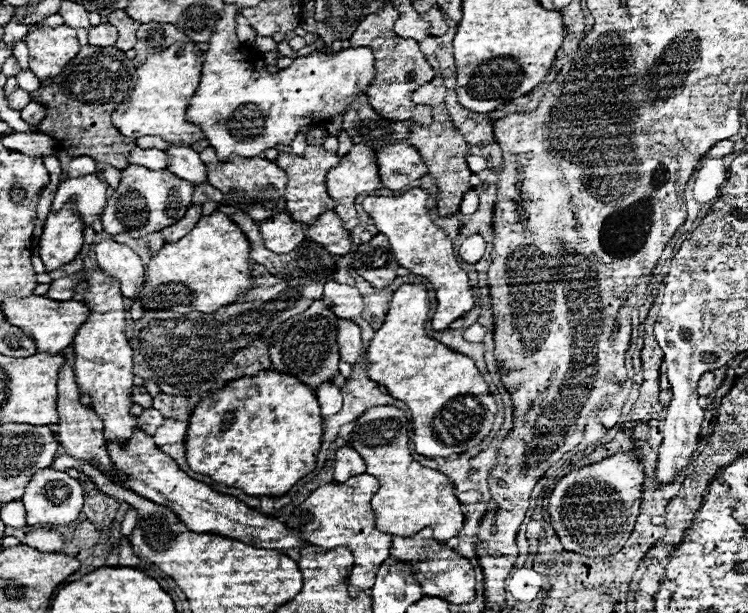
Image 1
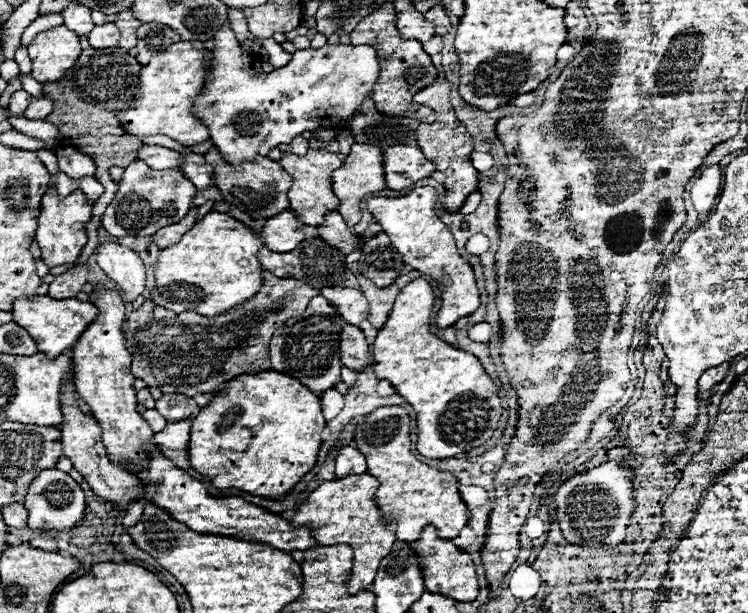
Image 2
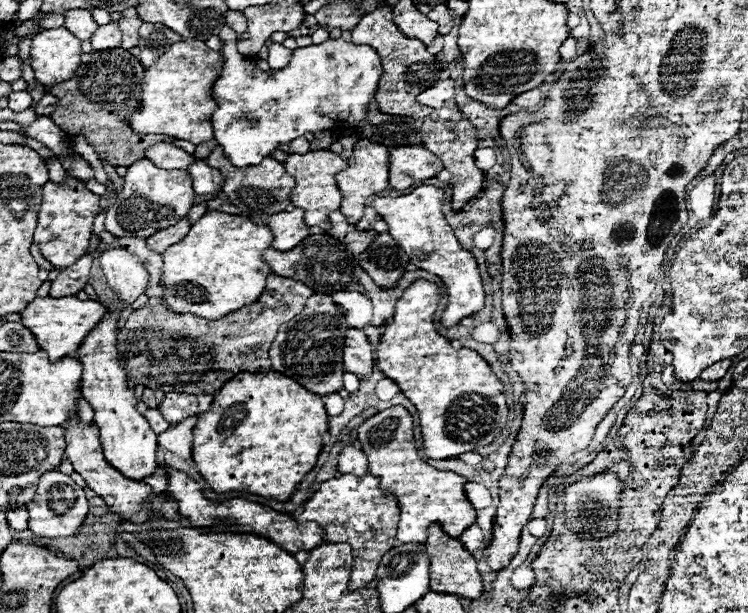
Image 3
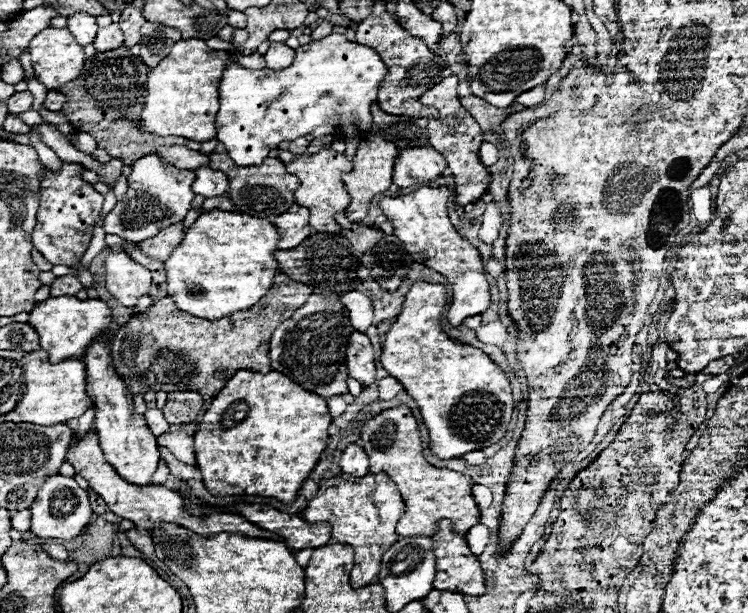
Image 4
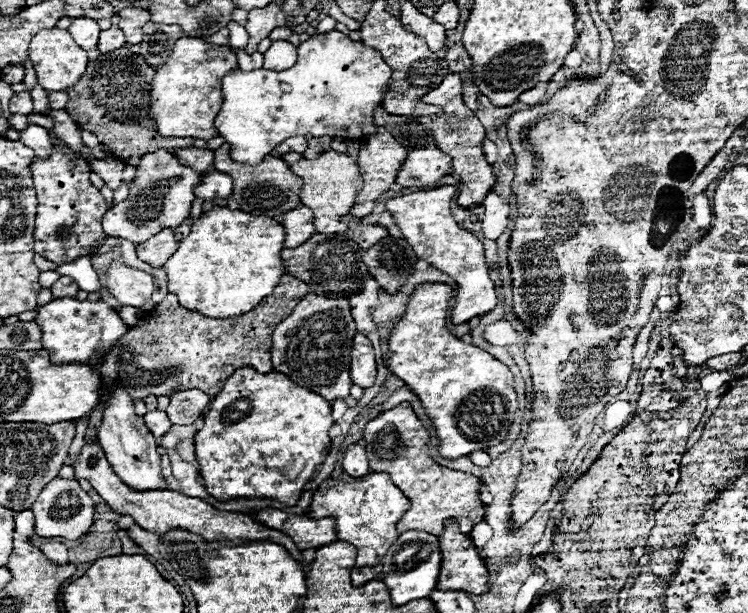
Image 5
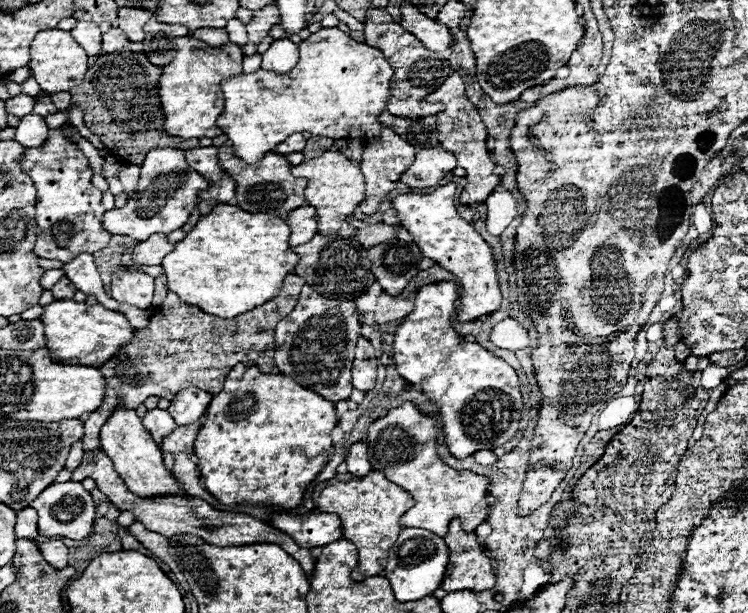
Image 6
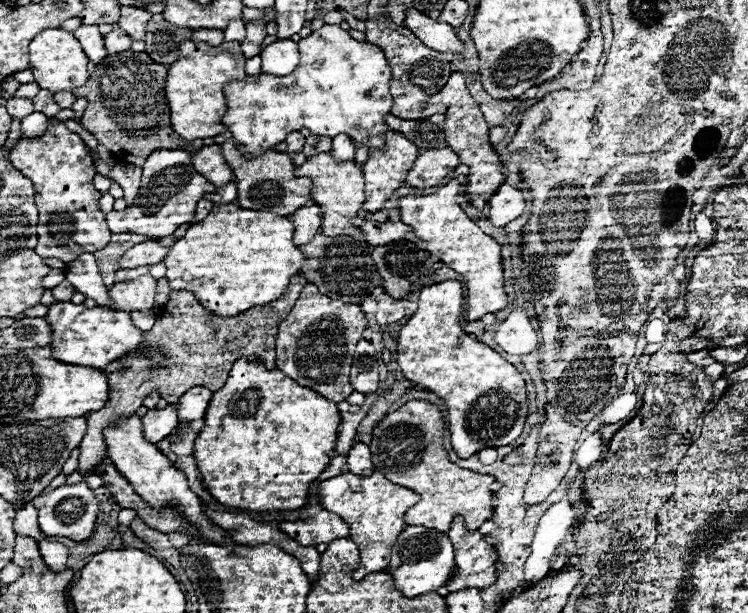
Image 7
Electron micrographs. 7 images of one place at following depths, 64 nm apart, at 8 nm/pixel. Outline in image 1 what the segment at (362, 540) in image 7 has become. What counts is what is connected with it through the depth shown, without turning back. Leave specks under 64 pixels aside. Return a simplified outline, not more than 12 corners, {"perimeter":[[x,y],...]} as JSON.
{"perimeter":[[378,480],[316,488],[288,528],[308,544],[354,554],[350,596],[374,584],[392,534],[376,528]]}

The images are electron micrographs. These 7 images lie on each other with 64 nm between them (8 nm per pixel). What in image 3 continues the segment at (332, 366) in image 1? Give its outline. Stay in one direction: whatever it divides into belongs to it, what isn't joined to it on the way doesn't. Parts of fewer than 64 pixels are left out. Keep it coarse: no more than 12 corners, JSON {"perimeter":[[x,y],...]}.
{"perimeter":[[310,296],[270,346],[272,370],[320,396],[342,390],[348,324]]}

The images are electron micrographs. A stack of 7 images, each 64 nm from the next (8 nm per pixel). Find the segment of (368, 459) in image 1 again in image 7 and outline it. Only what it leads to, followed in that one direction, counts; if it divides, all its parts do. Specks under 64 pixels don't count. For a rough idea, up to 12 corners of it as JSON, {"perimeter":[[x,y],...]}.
{"perimeter":[[410,400],[372,430],[372,462],[422,496],[404,520],[448,532],[492,516],[490,474],[450,462],[444,416]]}

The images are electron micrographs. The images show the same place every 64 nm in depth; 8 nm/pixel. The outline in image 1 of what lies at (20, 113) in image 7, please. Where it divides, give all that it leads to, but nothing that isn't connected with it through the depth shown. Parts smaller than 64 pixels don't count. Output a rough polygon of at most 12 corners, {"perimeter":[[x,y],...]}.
{"perimeter":[[20,88],[8,96],[12,110],[22,110],[30,94]]}

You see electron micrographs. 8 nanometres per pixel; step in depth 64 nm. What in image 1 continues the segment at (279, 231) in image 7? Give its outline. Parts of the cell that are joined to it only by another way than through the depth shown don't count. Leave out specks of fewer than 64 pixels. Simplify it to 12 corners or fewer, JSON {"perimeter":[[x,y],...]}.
{"perimeter":[[202,216],[150,260],[144,310],[216,312],[252,290],[246,234]]}

